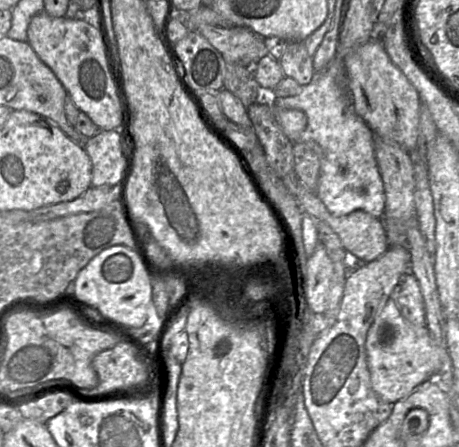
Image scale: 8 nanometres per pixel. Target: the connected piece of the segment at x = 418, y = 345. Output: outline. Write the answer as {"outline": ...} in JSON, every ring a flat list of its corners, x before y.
{"outline":[[390,298,370,326,365,349,371,387,383,401,394,404,408,396,420,384,434,380,441,368,440,348,433,342,426,326,415,326,405,320,393,298]]}

